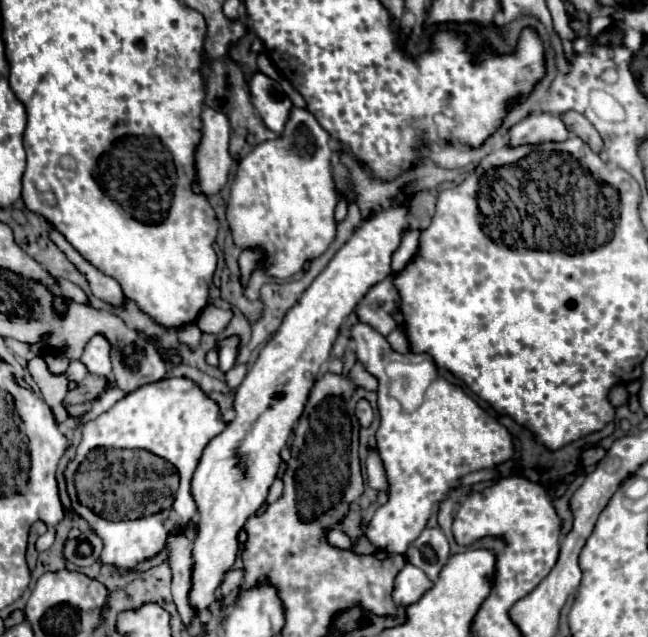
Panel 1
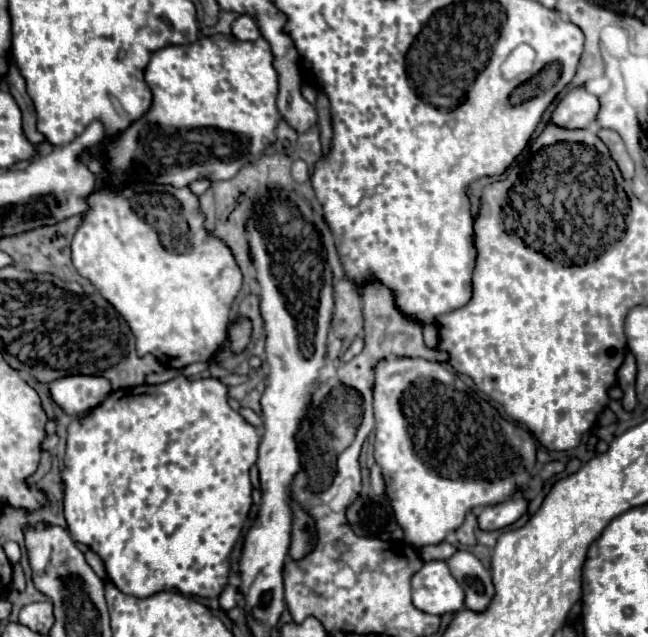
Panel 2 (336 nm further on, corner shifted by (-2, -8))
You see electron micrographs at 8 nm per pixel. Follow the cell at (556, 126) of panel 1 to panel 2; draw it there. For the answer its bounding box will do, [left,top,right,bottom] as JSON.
[552,87,600,129]

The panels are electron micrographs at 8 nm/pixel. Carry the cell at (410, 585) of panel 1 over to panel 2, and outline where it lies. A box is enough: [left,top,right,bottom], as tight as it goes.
[412,561,464,615]

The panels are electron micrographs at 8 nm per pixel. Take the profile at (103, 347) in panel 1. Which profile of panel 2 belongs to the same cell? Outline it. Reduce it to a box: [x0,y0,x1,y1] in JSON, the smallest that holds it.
[50,375,112,415]

